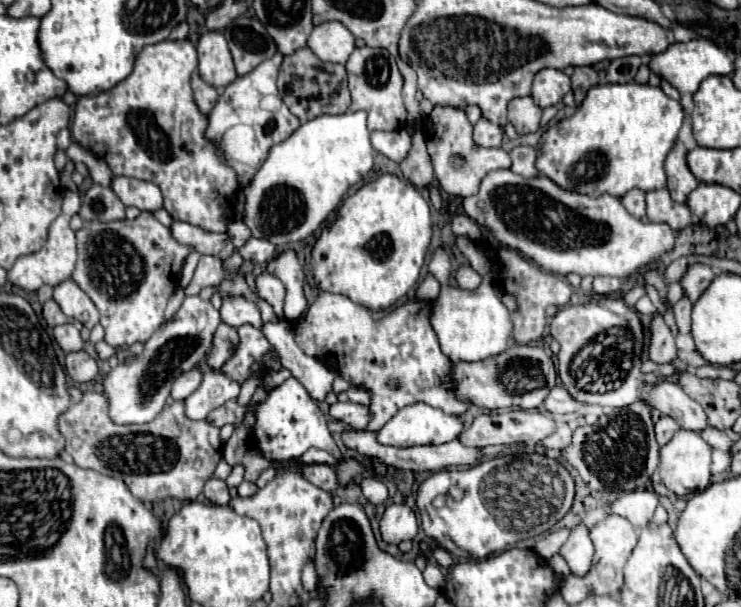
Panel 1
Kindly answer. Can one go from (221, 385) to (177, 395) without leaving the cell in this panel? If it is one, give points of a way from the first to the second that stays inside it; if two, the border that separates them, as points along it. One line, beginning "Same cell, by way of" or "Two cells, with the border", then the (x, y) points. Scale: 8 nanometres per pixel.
Two cells, with the border (184, 400), (190, 397), (190, 395), (194, 393), (194, 391), (198, 389), (198, 387), (200, 386), (200, 383), (202, 383), (204, 370)

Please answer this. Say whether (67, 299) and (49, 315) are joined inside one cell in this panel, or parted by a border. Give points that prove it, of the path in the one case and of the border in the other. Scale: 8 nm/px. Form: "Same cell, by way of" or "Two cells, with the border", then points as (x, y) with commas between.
Two cells, with the border (53, 298), (53, 300), (56, 301), (56, 303), (60, 306), (62, 313), (65, 313), (66, 317), (71, 317), (76, 321)

